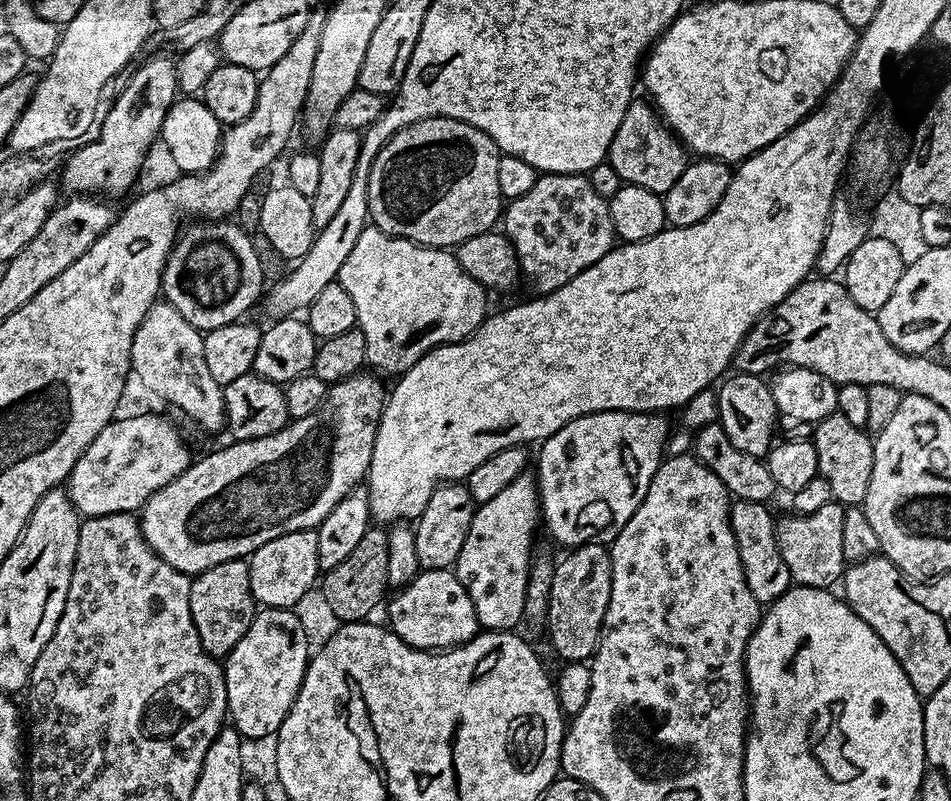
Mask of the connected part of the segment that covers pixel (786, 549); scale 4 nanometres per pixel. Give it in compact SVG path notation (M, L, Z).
M833 502L822 506L822 510L780 516L776 522L776 541L782 554L782 562L790 569L793 585L801 588L826 588L841 583L846 571L842 554L842 518L845 505Z

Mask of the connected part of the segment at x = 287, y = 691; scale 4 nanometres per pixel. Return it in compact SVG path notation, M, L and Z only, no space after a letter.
M261 607L250 622L250 630L223 661L230 724L243 738L276 734L300 693L310 651L308 632L296 614L290 608Z

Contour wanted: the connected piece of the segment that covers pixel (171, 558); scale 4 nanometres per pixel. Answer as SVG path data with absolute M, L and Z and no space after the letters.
M357 374L345 380L339 380L337 384L331 385L326 394L326 398L320 403L318 410L314 410L314 414L306 414L306 418L292 420L280 432L270 434L266 438L228 442L225 448L220 448L217 452L212 452L209 456L202 457L201 460L193 459L191 463L189 463L188 469L182 474L178 474L178 478L174 478L174 482L170 482L164 486L162 490L158 490L154 493L151 498L146 501L142 511L139 513L140 529L149 546L153 548L167 564L174 566L174 570L184 572L189 578L195 578L199 576L200 573L210 570L222 562L242 560L251 556L252 553L258 550L258 546L266 546L266 542L270 542L282 534L290 534L298 530L315 530L319 528L320 523L326 518L326 514L330 514L330 510L334 510L334 506L338 506L338 502L342 502L342 498L346 498L346 494L350 494L350 490L361 487L362 481L368 475L370 458L374 450L374 438L376 437L378 426L380 425L380 416L384 413L386 388L383 388L374 377L364 375L365 374Z

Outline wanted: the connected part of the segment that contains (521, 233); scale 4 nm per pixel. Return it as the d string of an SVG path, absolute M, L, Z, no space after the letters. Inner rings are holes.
M584 174L537 175L527 194L507 201L502 212L502 231L516 251L523 279L528 279L540 294L566 286L570 278L606 255L617 239L608 200L599 196Z

